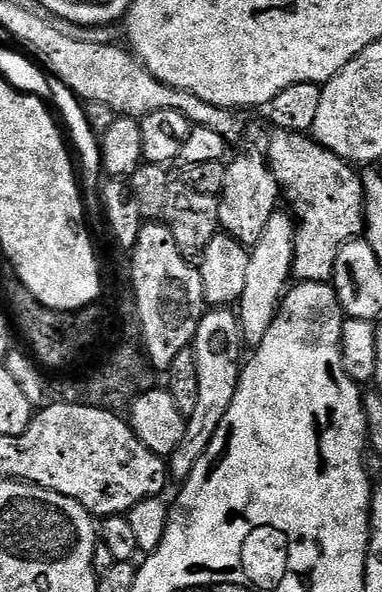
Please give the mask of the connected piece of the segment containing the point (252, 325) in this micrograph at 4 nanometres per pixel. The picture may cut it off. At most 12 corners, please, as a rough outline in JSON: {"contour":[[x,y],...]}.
{"contour":[[276,211],[250,249],[236,302],[257,347],[292,281],[293,218]]}

